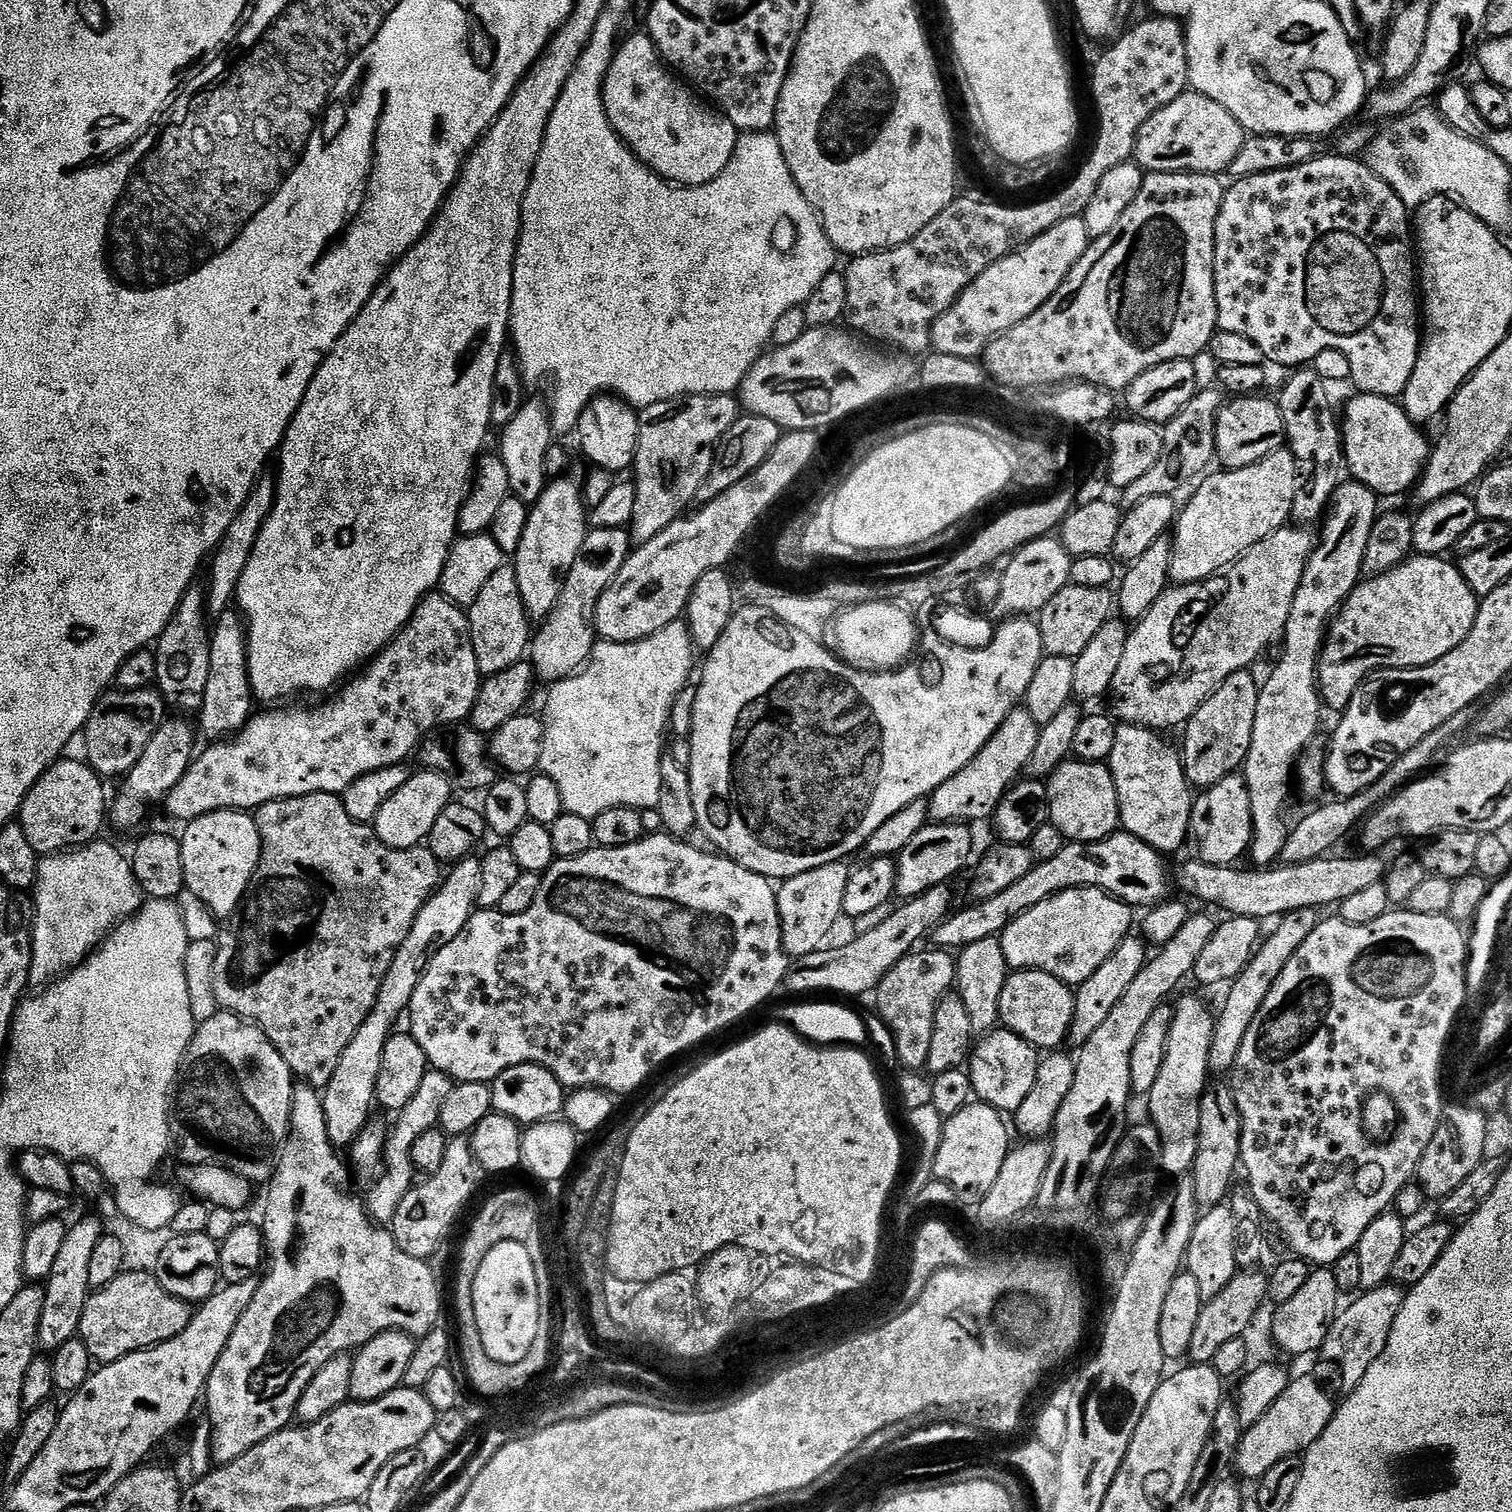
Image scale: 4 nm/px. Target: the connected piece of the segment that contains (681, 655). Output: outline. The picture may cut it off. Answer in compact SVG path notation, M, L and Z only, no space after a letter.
M683 619L670 622L666 626L662 626L662 630L658 630L654 634L650 634L641 640L631 640L623 644L622 642L614 642L613 640L600 640L592 647L592 656L588 659L587 664L580 669L574 676L568 676L564 680L555 681L551 685L552 688L548 692L548 705L542 711L542 719L544 722L544 741L542 742L542 758L540 759L539 771L543 775L554 778L554 782L558 782L558 791L562 793L562 802L564 803L564 811L570 814L578 814L582 818L592 821L598 814L602 814L611 808L655 808L656 803L660 801L660 790L658 786L662 782L662 766L660 758L666 748L666 740L664 744L664 732L669 731L670 721L672 718L672 707L678 698L678 694L689 683L688 680L693 679L694 669L698 664L698 649L692 643L692 635L688 629L687 623Z

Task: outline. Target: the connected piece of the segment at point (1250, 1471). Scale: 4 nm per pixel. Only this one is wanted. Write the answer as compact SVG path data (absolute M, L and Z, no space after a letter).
M1300 1376L1289 1379L1286 1390L1282 1390L1282 1398L1254 1422L1254 1426L1246 1429L1236 1449L1234 1461L1235 1471L1240 1471L1246 1479L1259 1482L1263 1476L1278 1462L1292 1457L1299 1457L1307 1452L1308 1447L1326 1431L1334 1420L1334 1403L1328 1392L1312 1376Z

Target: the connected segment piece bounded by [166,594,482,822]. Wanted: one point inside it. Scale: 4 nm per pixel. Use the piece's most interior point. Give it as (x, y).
(427, 677)

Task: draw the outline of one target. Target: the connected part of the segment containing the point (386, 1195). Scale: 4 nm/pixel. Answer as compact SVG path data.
M429 1070L426 1078L422 1078L418 1090L414 1093L414 1098L406 1102L406 1106L401 1112L395 1113L396 1125L391 1125L388 1140L384 1144L384 1166L382 1174L375 1177L372 1189L368 1192L366 1207L369 1216L381 1226L391 1225L394 1214L398 1214L398 1206L402 1206L402 1198L417 1183L418 1173L414 1162L410 1158L410 1150L414 1150L414 1142L422 1138L422 1134L429 1132L431 1128L437 1127L440 1123L442 1106L449 1097L454 1082L446 1074L435 1070Z

